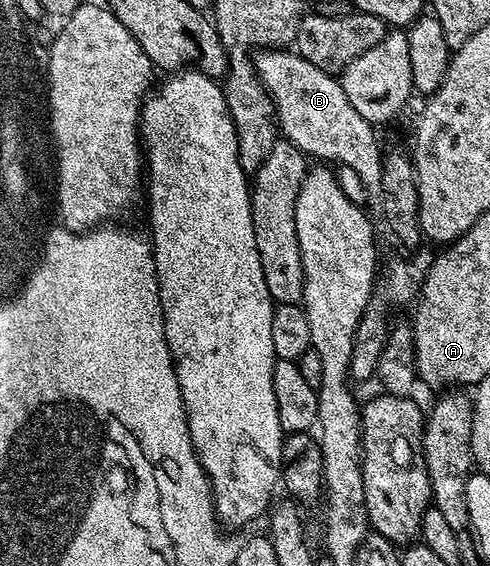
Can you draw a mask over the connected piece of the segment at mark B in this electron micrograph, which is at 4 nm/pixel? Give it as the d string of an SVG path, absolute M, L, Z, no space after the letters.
M258 49L252 55L253 61L253 68L256 70L257 77L261 80L261 84L264 88L268 91L270 98L272 99L273 104L276 107L277 112L277 123L280 130L280 133L289 141L292 142L293 145L296 146L301 152L304 152L308 157L313 158L313 156L317 158L325 158L327 162L333 162L329 160L337 160L340 165L347 165L350 166L352 170L359 175L359 178L362 179L362 183L364 188L367 190L367 200L365 203L366 215L371 222L372 230L373 230L373 237L375 238L376 246L379 250L385 248L385 240L388 241L390 237L390 227L388 225L387 216L384 214L384 207L383 207L383 186L382 186L382 162L384 160L383 157L383 150L379 148L379 142L375 138L376 129L374 125L367 122L366 119L360 117L358 113L356 113L354 106L352 106L351 102L347 99L347 94L343 93L343 88L341 86L340 79L335 77L332 73L327 71L323 71L319 69L319 66L314 66L311 62L307 62L306 59L298 55L296 52L292 52L286 49Z

